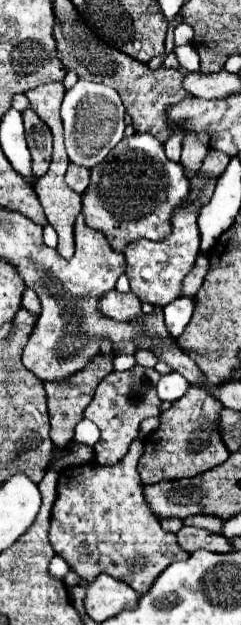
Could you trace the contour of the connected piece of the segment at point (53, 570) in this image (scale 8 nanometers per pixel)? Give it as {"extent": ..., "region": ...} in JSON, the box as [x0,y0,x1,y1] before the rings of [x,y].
{"extent":[48,555,70,579],"region":[[[56,555],[56,557],[50,561],[50,565],[48,565],[48,573],[50,573],[52,577],[60,579],[60,573],[70,573],[70,567],[62,561],[62,557]]]}

